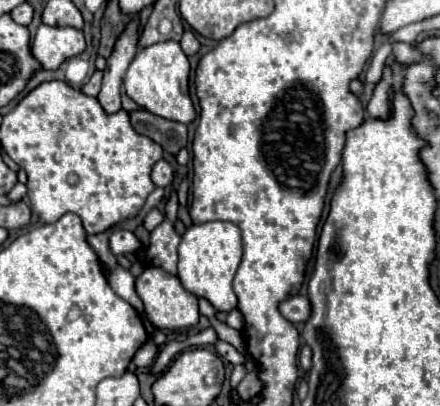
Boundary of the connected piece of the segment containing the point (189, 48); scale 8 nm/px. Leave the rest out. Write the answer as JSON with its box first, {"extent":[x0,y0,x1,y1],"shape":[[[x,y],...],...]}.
{"extent":[179,31,199,55],"shape":[[[185,31],[183,33],[179,45],[181,45],[181,49],[183,49],[185,55],[195,55],[199,51],[199,41],[195,39],[195,35],[191,31]]]}

